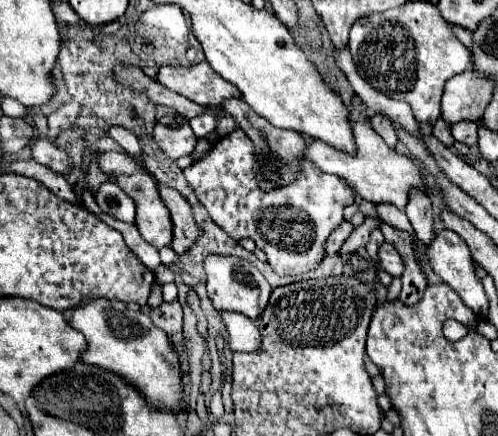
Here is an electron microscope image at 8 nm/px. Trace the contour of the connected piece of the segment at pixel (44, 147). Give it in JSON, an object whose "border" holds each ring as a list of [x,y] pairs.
{"border":[[[35,112],[35,128],[37,128],[37,136],[31,142],[31,152],[33,152],[33,160],[51,168],[55,174],[67,176],[73,162],[71,156],[65,148],[61,148],[57,144],[55,138],[49,138],[47,134],[47,118],[39,112]]]}

